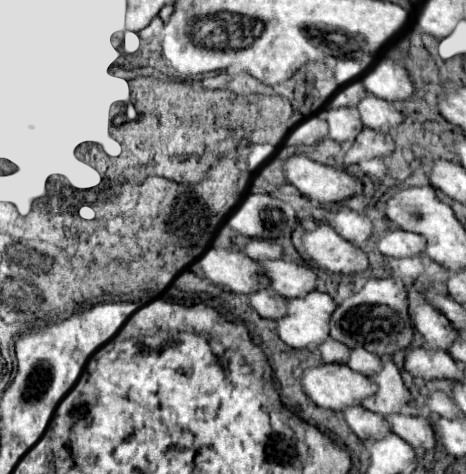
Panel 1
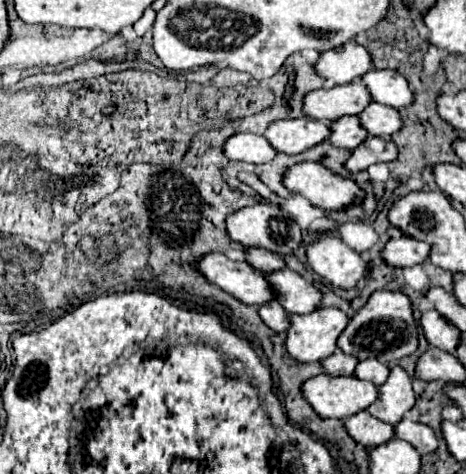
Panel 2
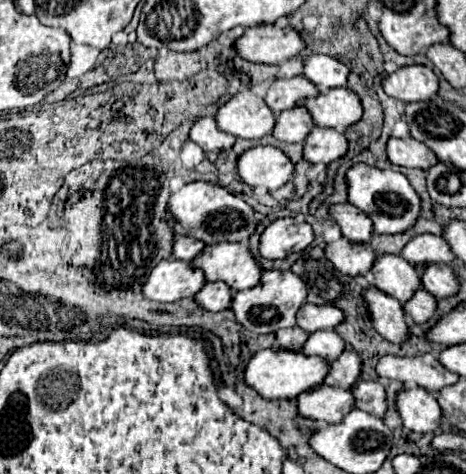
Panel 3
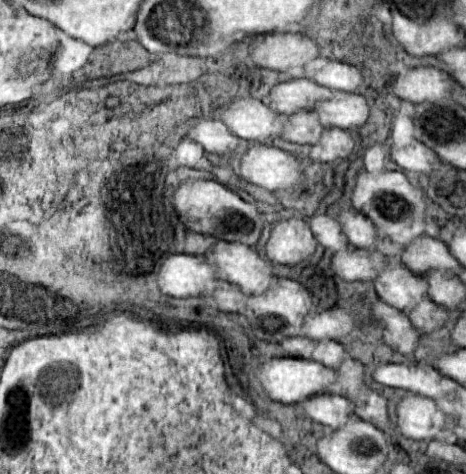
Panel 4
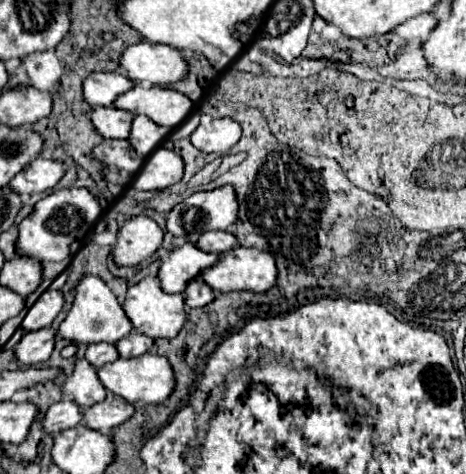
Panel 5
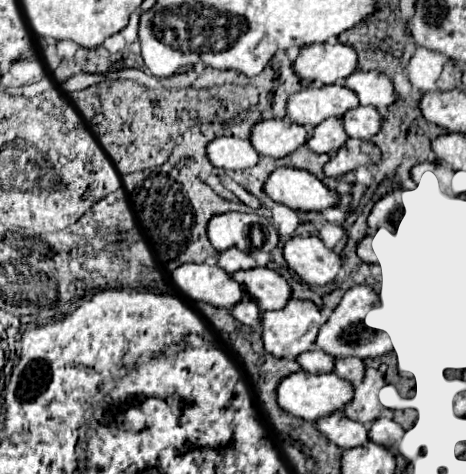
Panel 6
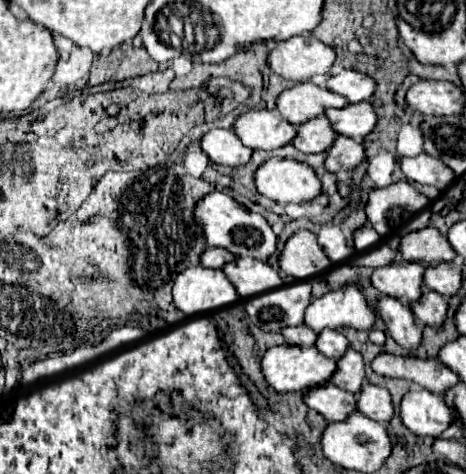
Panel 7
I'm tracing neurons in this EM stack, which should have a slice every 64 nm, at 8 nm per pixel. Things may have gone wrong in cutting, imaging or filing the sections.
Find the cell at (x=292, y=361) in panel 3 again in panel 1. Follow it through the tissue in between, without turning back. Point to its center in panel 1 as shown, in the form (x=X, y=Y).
(x=334, y=387)

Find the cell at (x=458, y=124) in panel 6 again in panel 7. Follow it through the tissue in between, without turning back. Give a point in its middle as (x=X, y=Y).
(x=435, y=98)

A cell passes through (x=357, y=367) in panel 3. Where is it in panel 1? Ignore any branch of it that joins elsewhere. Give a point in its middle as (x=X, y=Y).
(x=393, y=394)

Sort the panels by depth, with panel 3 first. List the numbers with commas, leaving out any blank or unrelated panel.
3, 4, 7, 5, 6, 2, 1

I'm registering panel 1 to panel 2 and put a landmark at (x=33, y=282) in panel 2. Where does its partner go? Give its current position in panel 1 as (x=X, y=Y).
(x=41, y=284)

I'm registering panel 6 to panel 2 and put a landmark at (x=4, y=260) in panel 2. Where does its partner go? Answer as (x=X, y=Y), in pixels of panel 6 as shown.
(x=17, y=251)

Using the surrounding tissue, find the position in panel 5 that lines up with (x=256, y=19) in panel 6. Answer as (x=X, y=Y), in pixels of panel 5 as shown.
(x=214, y=23)

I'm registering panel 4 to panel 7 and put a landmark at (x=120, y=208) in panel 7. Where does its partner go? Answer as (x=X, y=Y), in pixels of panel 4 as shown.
(x=115, y=198)

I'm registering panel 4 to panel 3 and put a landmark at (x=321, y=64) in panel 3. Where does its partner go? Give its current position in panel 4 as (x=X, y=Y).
(x=324, y=68)

